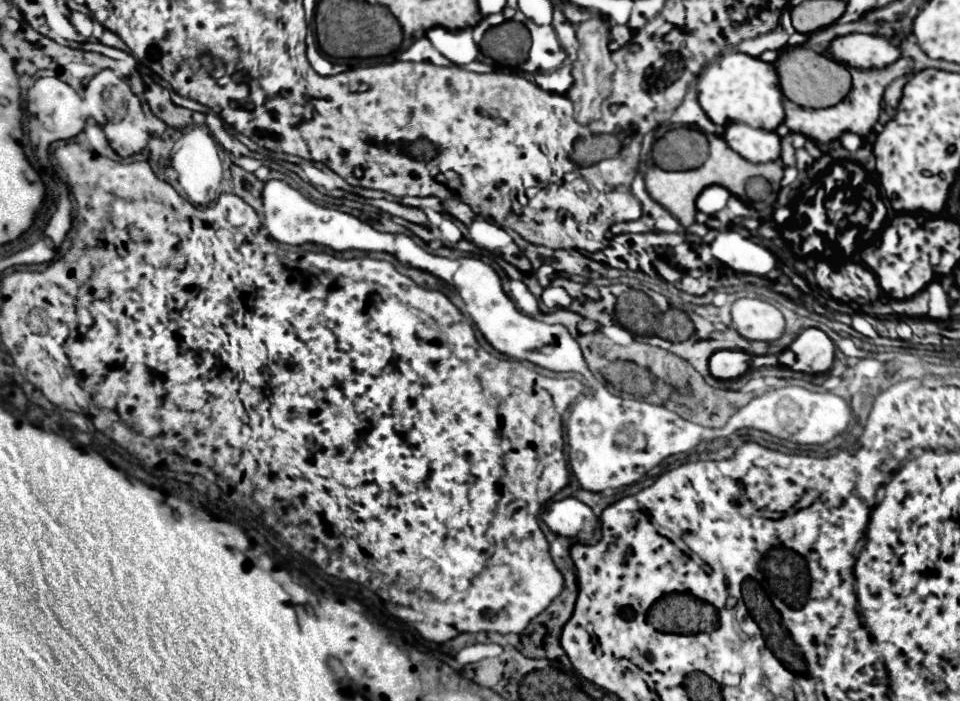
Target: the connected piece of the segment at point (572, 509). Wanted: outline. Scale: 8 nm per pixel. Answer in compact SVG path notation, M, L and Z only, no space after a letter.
M564 498L564 500L552 502L544 510L542 520L558 536L578 538L580 542L590 540L592 532L598 526L598 518L592 512L592 508L576 498Z

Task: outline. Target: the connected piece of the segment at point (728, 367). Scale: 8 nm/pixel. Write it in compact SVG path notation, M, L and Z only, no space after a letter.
M718 350L710 356L710 374L720 380L730 380L732 374L742 374L756 364L770 366L770 354L752 356L742 350Z

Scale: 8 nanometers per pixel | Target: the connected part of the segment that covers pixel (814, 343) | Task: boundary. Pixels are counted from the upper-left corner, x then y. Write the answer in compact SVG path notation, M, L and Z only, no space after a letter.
M806 328L792 342L794 352L800 356L800 372L822 374L834 362L834 344L818 328Z

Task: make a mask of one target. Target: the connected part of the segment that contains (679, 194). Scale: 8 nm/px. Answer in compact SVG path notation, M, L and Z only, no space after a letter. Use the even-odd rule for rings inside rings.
M710 134L710 156L708 160L696 168L696 170L680 170L680 172L666 172L658 166L652 166L648 168L648 172L644 174L644 180L646 180L646 190L648 194L658 202L662 204L684 228L688 228L690 224L694 224L694 216L696 216L696 198L698 194L706 188L706 186L712 186L712 184L720 184L724 188L728 188L734 196L738 198L748 198L753 203L753 207L759 212L764 213L769 210L776 201L776 195L780 190L780 180L782 180L782 174L784 174L784 166L782 162L764 162L764 164L752 164L748 160L744 160L738 152L732 152L732 148L728 148L728 144L724 144L724 140L716 134ZM754 178L766 178L772 188L750 188L748 182Z

